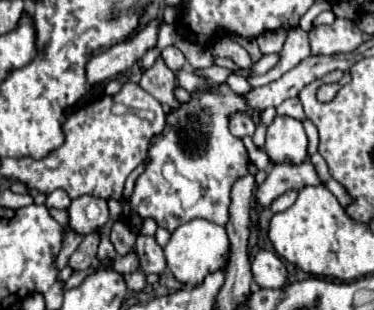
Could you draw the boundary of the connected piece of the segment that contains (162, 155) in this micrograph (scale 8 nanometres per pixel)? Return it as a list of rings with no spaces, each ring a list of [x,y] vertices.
[[[227,84],[225,90],[229,94],[191,94],[193,100],[189,104],[169,112],[165,130],[149,146],[151,164],[137,178],[131,202],[125,204],[121,200],[125,218],[137,212],[141,218],[155,218],[169,232],[195,218],[225,226],[229,220],[229,190],[239,176],[247,174],[249,166],[243,142],[227,128],[227,114],[237,110],[251,114],[241,98],[233,98],[233,90]]]

